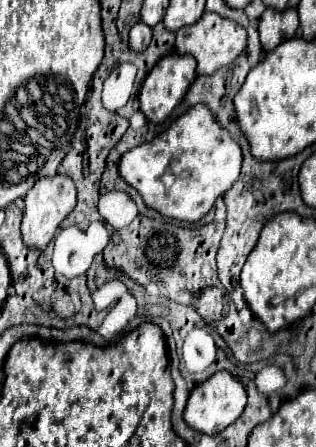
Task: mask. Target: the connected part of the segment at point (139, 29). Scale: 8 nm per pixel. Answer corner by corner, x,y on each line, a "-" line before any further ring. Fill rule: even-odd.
142,20
136,22
130,30
130,48
140,52
150,44
150,40
152,40
152,28
148,24
144,24

